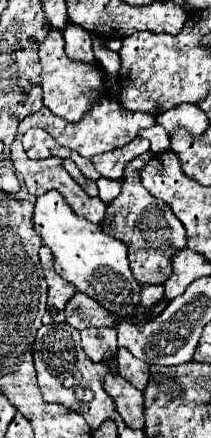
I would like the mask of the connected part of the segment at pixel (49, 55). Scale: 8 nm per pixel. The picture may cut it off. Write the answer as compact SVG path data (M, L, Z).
M51 30L49 36L41 42L39 46L39 58L43 66L41 74L41 86L43 86L43 104L57 116L69 120L69 122L79 122L85 112L103 96L107 96L107 84L103 82L103 72L97 66L83 64L83 62L73 62L67 58L63 50L63 34L59 30Z

